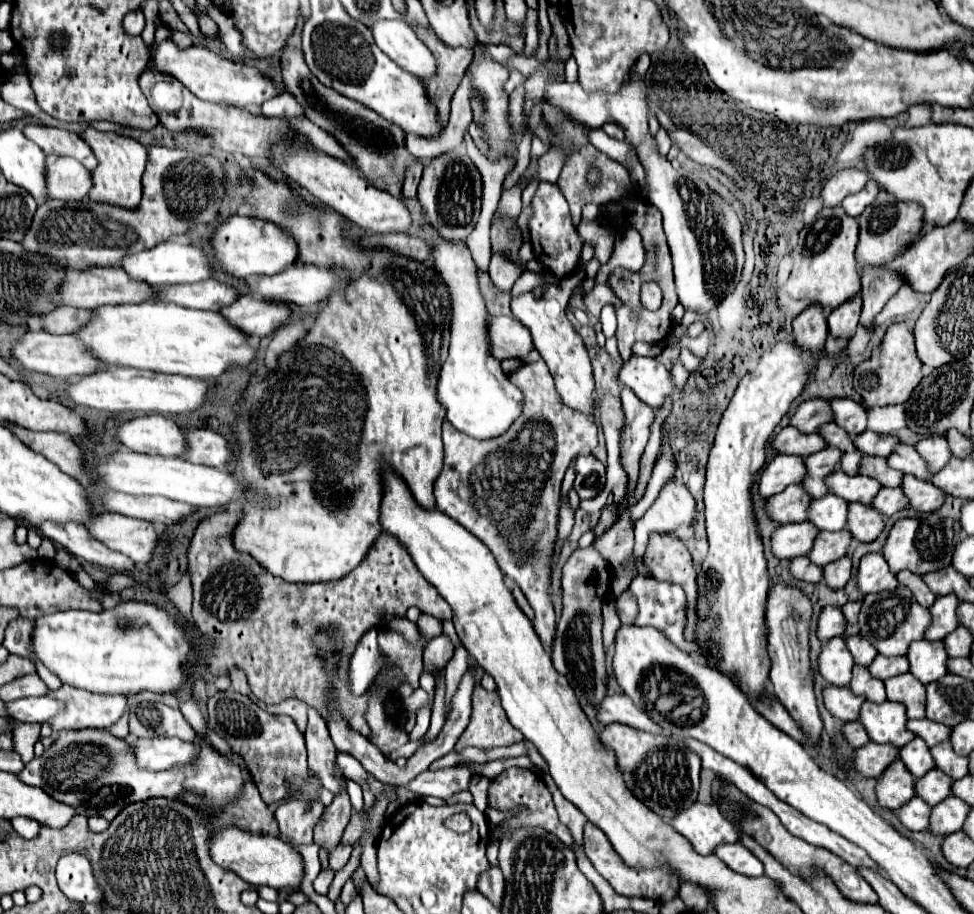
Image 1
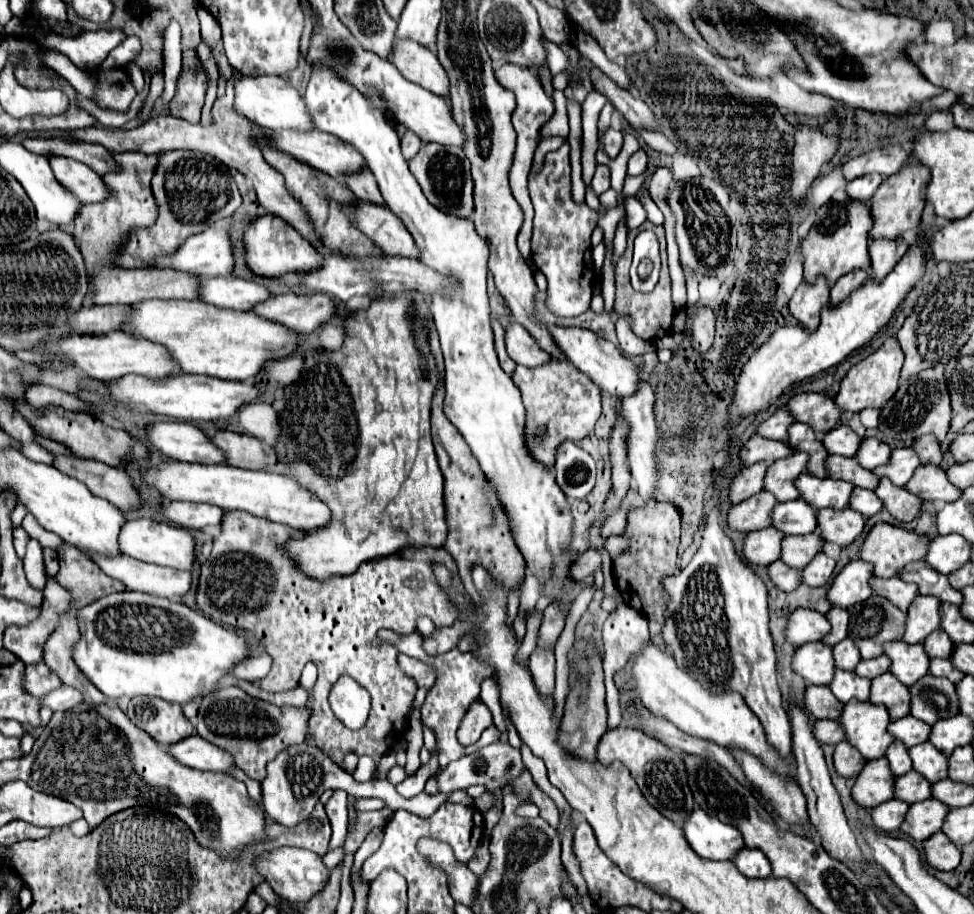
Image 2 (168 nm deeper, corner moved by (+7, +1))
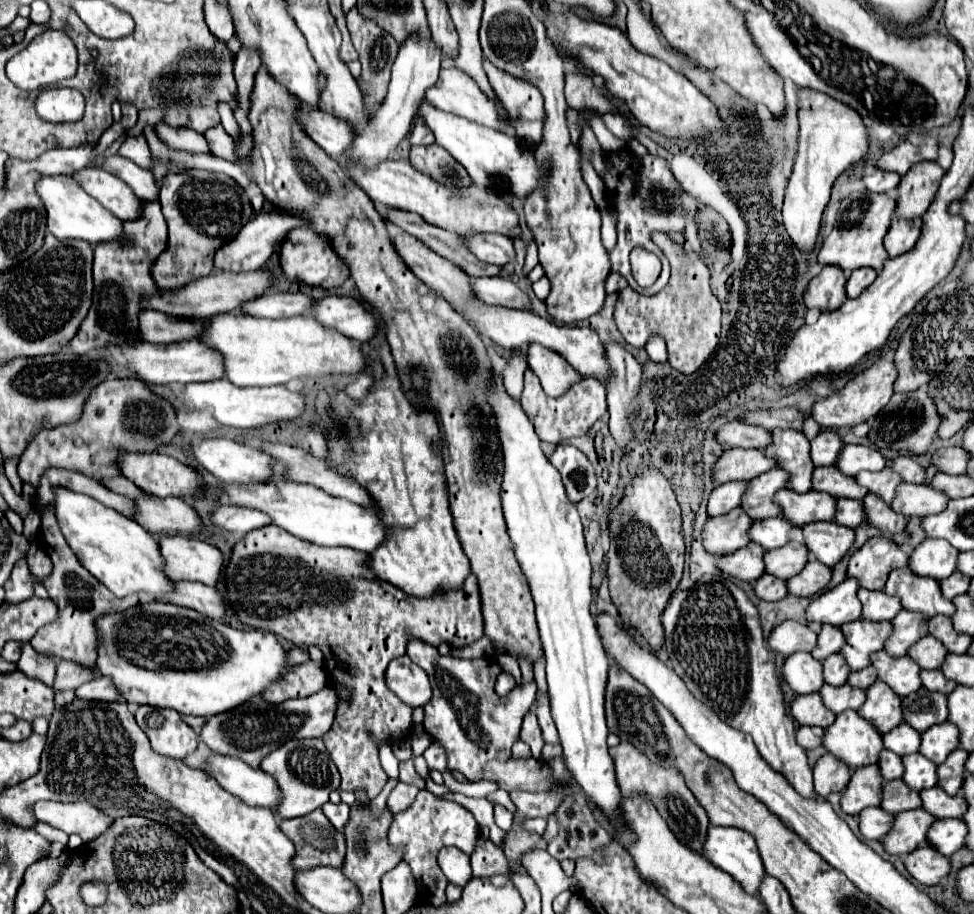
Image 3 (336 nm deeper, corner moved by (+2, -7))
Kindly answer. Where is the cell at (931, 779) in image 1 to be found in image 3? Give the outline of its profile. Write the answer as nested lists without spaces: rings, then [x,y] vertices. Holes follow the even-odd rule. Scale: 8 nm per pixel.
[[[892,780],[892,782],[886,782],[886,784],[884,784],[880,808],[884,808],[886,812],[898,814],[898,812],[904,812],[904,810],[920,808],[920,806],[922,806],[920,792],[910,790],[910,788],[906,786],[906,782],[902,782],[902,780]]]

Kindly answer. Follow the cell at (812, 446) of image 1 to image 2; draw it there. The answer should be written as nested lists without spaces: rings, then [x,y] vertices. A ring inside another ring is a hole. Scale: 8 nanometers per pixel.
[[[751,436],[739,450],[739,460],[743,466],[755,464],[755,462],[775,462],[779,458],[789,456],[789,446],[785,442],[773,442],[761,436]]]

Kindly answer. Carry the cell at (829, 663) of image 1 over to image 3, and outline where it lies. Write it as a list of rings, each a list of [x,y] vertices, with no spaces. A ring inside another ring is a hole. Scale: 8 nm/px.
[[[798,652],[786,658],[782,676],[796,694],[818,692],[824,686],[822,662],[812,658],[810,652]]]

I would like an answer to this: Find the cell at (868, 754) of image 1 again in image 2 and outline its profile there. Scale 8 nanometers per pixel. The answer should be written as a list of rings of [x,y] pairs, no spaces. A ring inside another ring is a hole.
[[[839,742],[835,746],[833,766],[839,776],[855,778],[861,772],[863,764],[865,764],[865,758],[861,758],[861,754],[857,754],[857,750],[853,750],[853,746],[849,746],[847,742]]]

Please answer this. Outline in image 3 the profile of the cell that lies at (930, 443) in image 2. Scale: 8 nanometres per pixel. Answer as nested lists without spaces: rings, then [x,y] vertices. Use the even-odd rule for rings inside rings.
[[[898,456],[896,460],[888,462],[888,466],[892,466],[898,474],[902,474],[904,482],[912,482],[912,484],[926,482],[926,470],[912,456]]]

